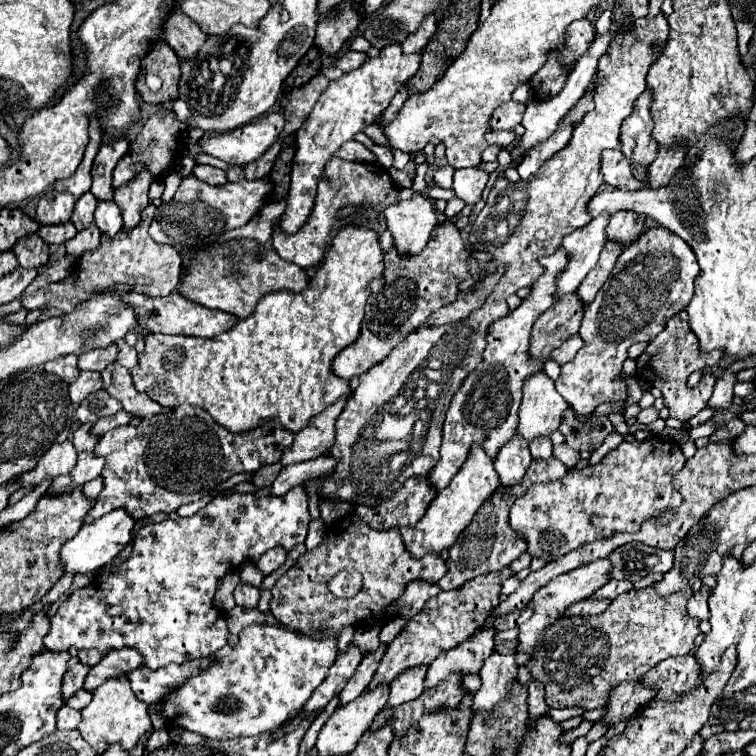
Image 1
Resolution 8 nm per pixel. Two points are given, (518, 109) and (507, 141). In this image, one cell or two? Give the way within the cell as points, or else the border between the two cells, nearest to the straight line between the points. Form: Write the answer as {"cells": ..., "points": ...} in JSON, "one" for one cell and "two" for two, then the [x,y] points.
{"cells":"two","points":[[489,129],[495,131],[512,131]]}

